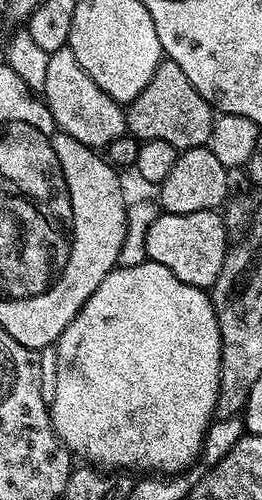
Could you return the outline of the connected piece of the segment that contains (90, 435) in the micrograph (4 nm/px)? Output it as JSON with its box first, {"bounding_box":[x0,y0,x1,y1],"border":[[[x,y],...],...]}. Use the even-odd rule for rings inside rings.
{"bounding_box":[49,260,221,474],"border":[[[147,260],[146,263],[141,265],[122,267],[116,266],[108,271],[105,282],[101,282],[101,286],[97,286],[97,290],[93,292],[91,297],[84,301],[83,308],[75,315],[75,318],[70,326],[64,330],[63,335],[59,337],[57,341],[57,349],[59,348],[59,360],[63,363],[63,385],[59,388],[59,393],[53,396],[50,401],[49,407],[51,410],[51,423],[55,426],[55,432],[58,433],[60,440],[71,449],[72,453],[84,456],[87,461],[95,466],[102,466],[107,470],[119,470],[115,468],[148,468],[148,473],[151,474],[183,474],[188,471],[187,468],[194,460],[200,459],[203,451],[203,439],[207,436],[207,428],[212,424],[213,417],[215,416],[215,403],[219,397],[219,383],[221,382],[221,330],[219,329],[219,323],[217,322],[217,314],[215,308],[211,305],[210,295],[204,289],[198,288],[197,286],[189,286],[185,282],[181,282],[181,278],[177,278],[171,270],[165,270],[165,266],[161,266],[157,262]],[[75,376],[83,384],[75,384]]]}

